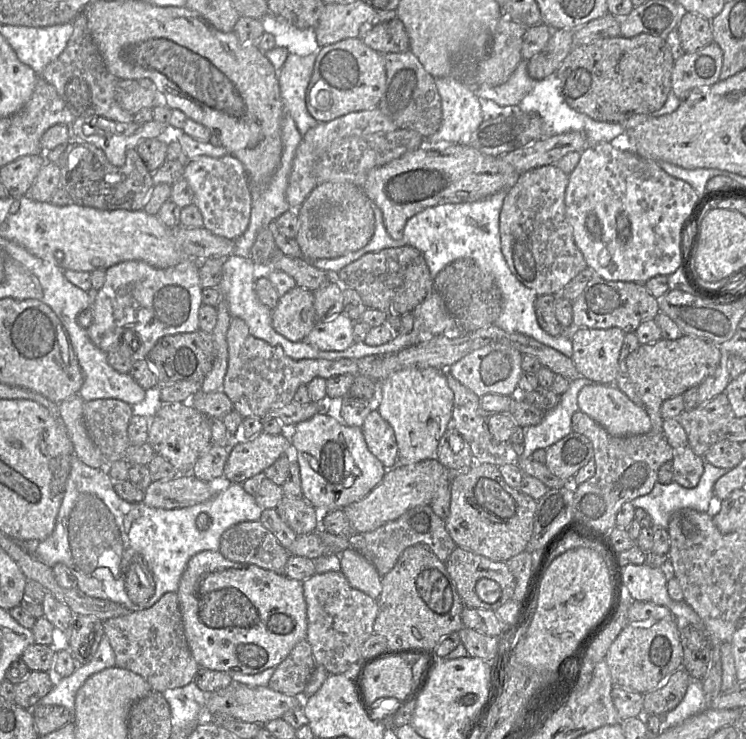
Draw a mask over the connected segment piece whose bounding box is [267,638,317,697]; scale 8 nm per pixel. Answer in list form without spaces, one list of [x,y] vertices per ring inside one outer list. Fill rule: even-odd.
[[[305,638],[276,667],[267,687],[288,696],[302,696],[316,666],[311,646]]]

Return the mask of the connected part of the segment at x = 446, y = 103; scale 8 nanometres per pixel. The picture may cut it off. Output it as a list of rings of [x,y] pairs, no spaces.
[[[452,76],[435,79],[442,104],[442,123],[437,132],[423,139],[420,147],[467,143],[468,137],[484,120],[480,99],[473,92],[472,88],[462,84]]]

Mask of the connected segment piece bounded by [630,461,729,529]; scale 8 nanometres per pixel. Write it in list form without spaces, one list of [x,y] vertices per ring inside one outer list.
[[[704,461],[703,474],[694,488],[684,488],[676,482],[661,484],[658,481],[653,489],[646,495],[637,497],[630,501],[635,508],[641,508],[651,517],[656,528],[667,529],[671,516],[682,509],[692,509],[698,512],[706,512],[710,515],[716,514],[720,509],[720,501],[714,496],[714,484],[723,476],[727,469],[714,467]]]

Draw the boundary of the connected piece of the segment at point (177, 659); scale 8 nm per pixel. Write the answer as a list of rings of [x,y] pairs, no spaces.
[[[175,592],[164,594],[148,609],[137,609],[127,615],[105,620],[103,628],[115,654],[115,666],[141,676],[150,685],[152,691],[162,693],[167,689],[183,687],[194,680],[200,668],[185,639],[178,597]]]

